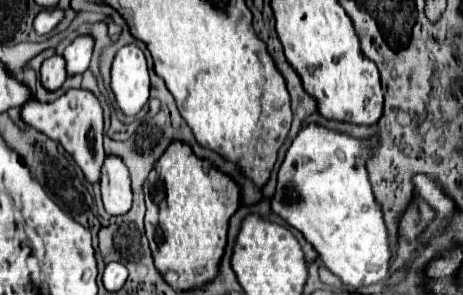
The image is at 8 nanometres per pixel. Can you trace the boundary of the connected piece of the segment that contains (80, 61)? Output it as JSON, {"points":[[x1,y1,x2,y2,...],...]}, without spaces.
{"points":[[81,34,73,38,73,42,63,52,67,62,67,74,83,74,89,68,93,46,95,38,91,34]]}

